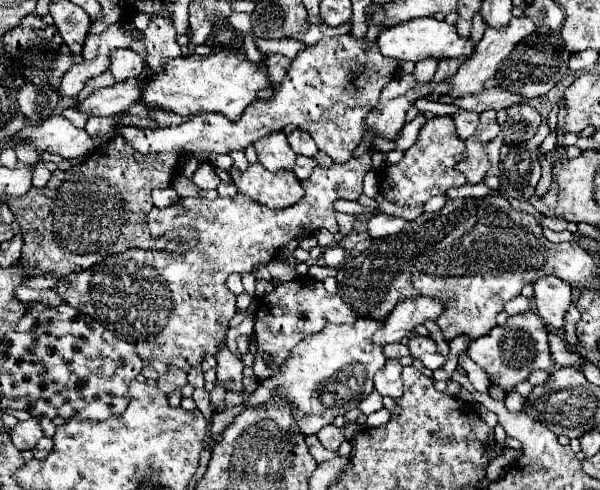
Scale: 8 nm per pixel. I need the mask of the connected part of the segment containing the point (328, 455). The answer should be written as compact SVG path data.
M307 436L307 446L311 450L311 456L317 460L317 462L327 462L327 460L333 460L335 456L339 456L335 450L327 450L317 436Z

